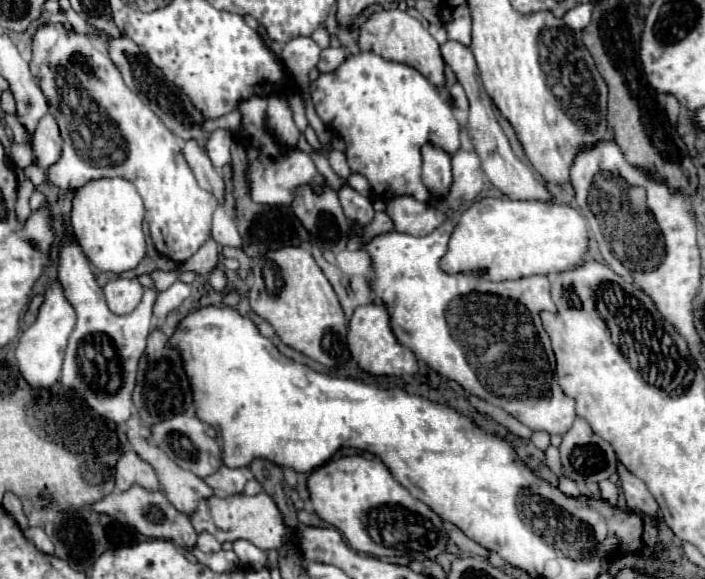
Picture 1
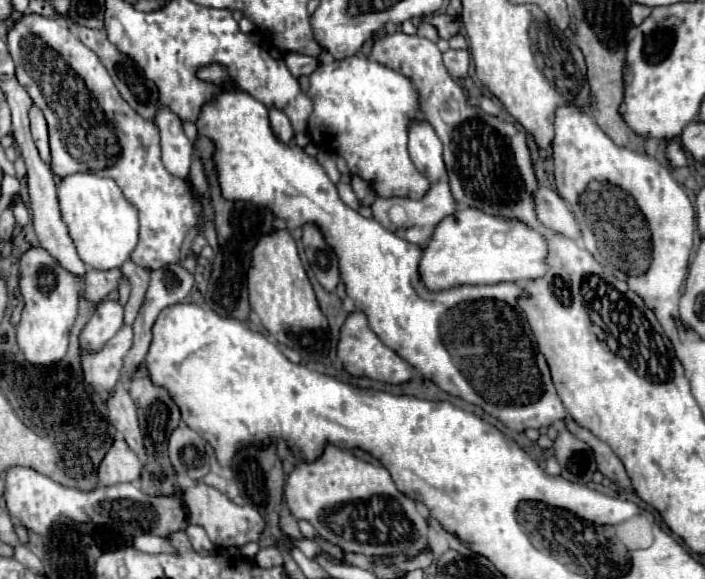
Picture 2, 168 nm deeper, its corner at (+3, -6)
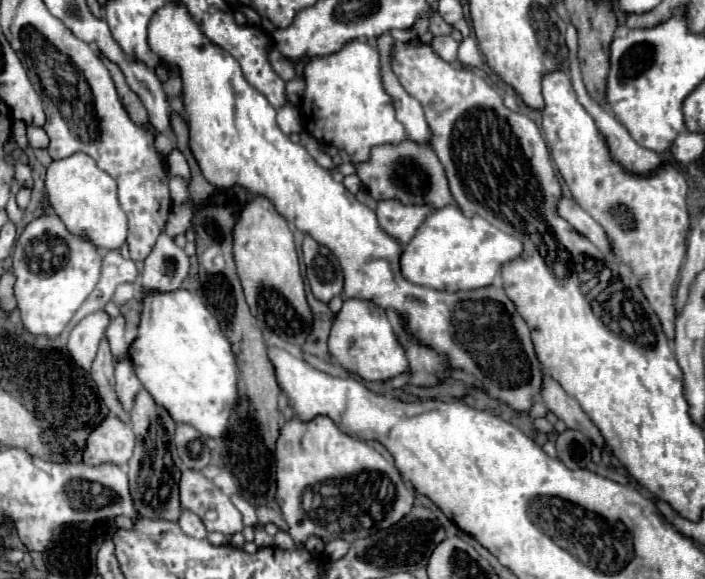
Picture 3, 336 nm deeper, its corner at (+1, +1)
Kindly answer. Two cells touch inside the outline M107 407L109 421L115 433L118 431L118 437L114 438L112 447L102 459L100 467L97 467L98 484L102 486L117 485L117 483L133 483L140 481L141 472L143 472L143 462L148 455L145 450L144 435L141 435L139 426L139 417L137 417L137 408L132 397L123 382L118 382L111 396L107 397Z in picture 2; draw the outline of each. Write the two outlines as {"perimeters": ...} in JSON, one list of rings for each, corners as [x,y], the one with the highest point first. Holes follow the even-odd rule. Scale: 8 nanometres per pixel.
{"perimeters":[[[[118,382],[116,384],[112,395],[107,397],[107,407],[114,433],[116,429],[118,431],[116,435],[123,438],[131,451],[145,462],[148,453],[145,450],[144,435],[141,435],[136,404],[134,404],[125,383]]],[[[116,437],[100,467],[97,467],[98,484],[109,486],[117,483],[139,483],[141,472],[143,461],[131,451],[123,438]]]]}

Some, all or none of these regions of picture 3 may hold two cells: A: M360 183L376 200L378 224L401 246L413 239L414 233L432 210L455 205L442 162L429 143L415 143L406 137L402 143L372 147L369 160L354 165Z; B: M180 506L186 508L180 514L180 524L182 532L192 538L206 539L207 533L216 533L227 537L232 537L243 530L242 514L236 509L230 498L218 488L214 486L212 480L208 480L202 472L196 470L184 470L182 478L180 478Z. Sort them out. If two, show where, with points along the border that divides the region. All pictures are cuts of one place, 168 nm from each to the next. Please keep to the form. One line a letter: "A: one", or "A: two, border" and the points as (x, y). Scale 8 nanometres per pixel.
A: two, border (377, 203), (380, 200), (395, 199), (404, 204), (427, 204), (432, 209)
B: two, border (186, 510), (189, 509), (199, 518), (207, 532)

